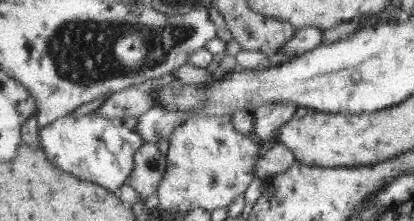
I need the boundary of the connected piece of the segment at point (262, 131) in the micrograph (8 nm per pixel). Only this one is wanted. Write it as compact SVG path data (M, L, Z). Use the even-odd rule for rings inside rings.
M267 104L253 112L254 133L264 146L276 142L281 126L287 124L295 116L297 106L283 104Z

